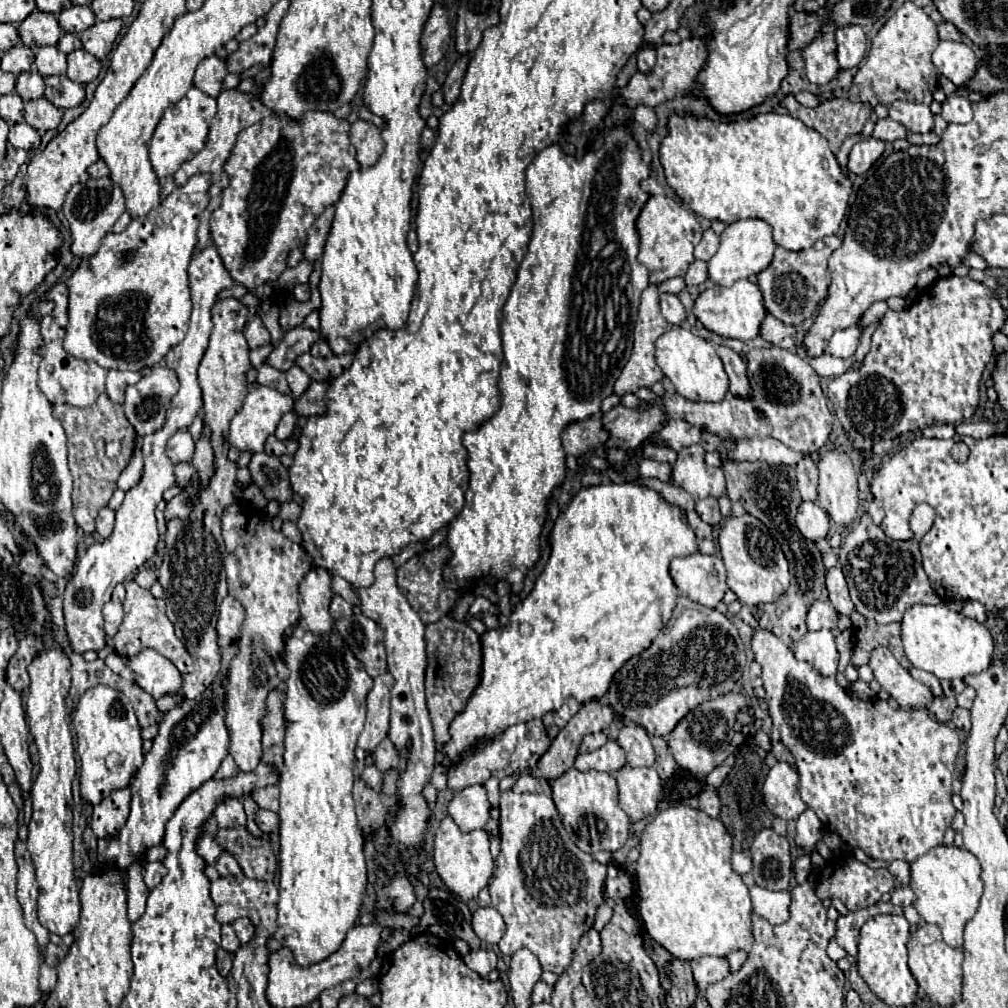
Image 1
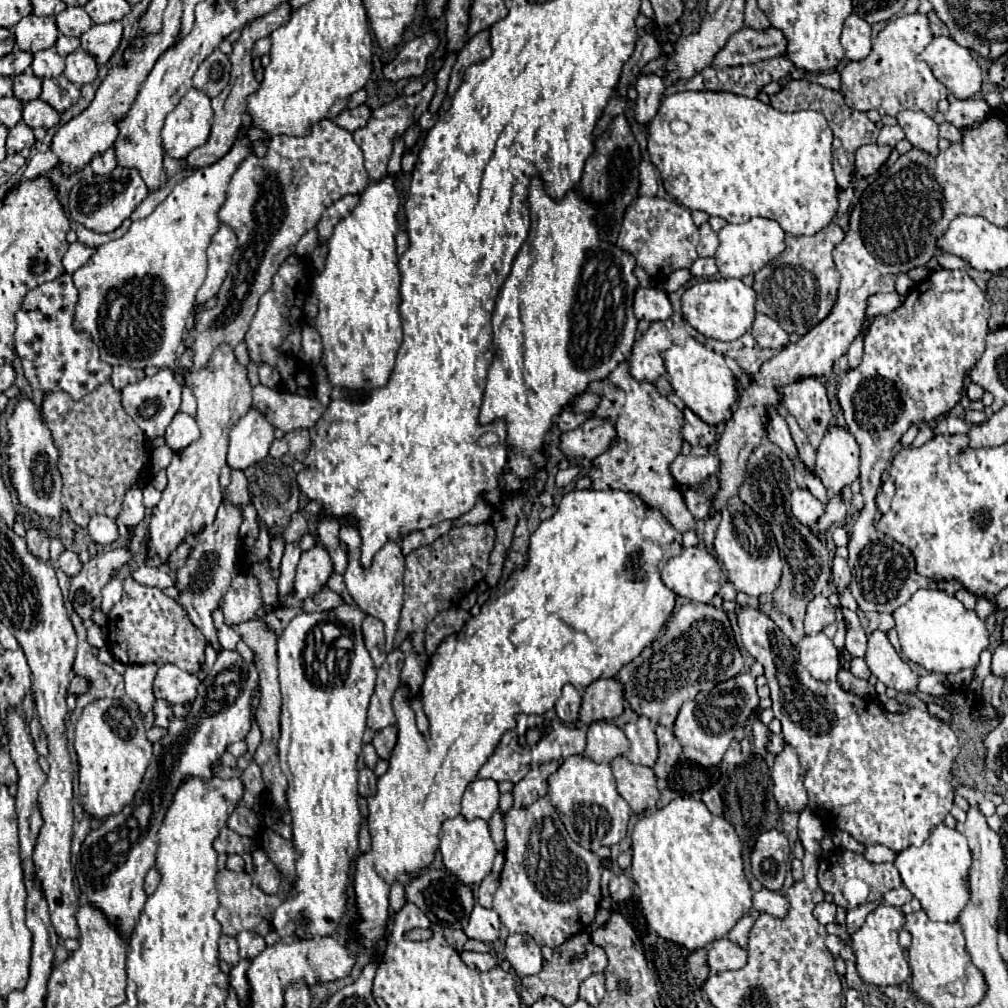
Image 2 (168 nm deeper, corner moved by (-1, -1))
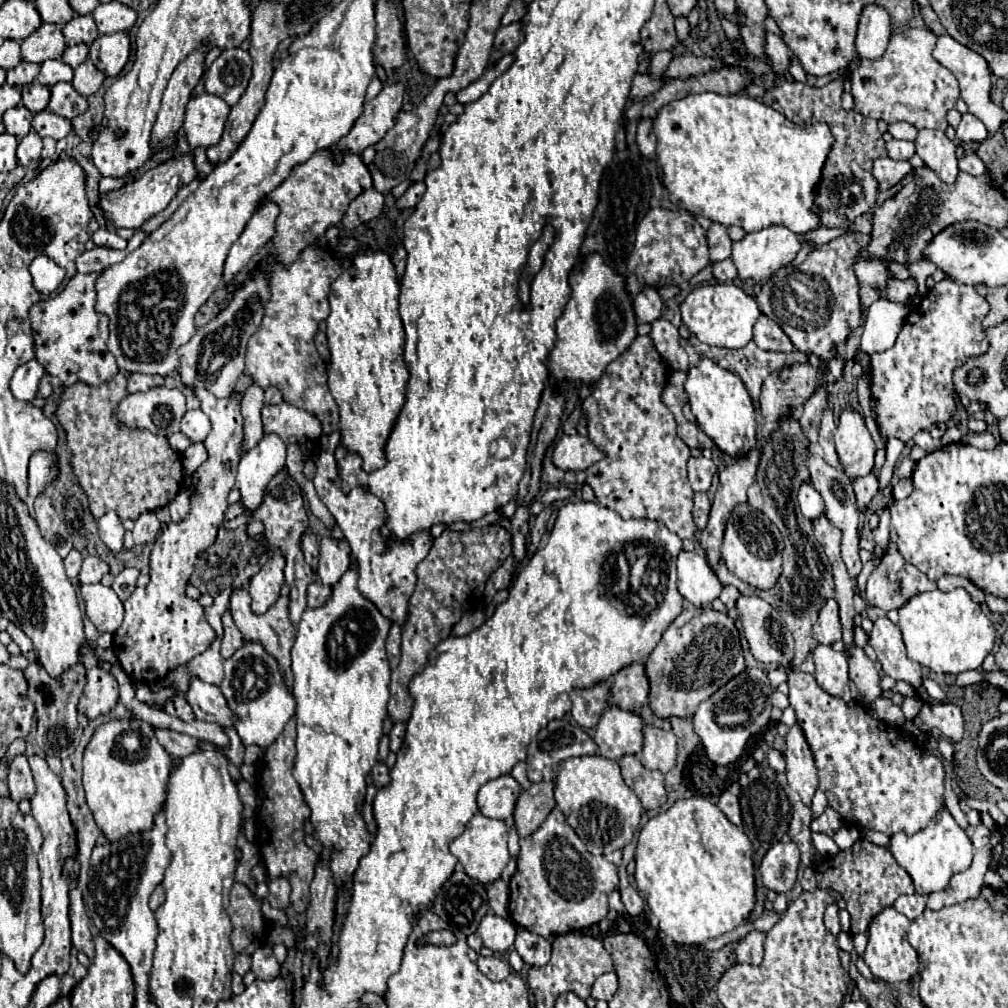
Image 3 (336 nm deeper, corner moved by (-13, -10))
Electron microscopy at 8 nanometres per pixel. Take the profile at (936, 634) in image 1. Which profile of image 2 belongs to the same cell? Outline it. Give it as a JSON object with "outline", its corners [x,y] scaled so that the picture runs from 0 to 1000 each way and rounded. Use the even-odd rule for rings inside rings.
{"outline":[[[911,585],[897,601],[887,607],[889,627],[895,647],[901,655],[917,661],[921,667],[948,669],[956,663],[968,663],[972,647],[980,643],[980,625],[976,617],[937,585]]]}

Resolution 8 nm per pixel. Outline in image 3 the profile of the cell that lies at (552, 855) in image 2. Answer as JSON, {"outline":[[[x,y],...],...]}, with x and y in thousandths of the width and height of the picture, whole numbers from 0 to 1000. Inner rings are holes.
{"outline":[[[554,801],[548,803],[538,820],[522,832],[516,832],[516,852],[510,870],[506,872],[506,908],[508,912],[524,920],[526,924],[544,930],[546,926],[556,928],[567,922],[581,922],[597,914],[603,906],[603,888],[613,880],[613,862],[599,848],[585,848],[581,838],[575,834],[571,824],[562,816],[562,811]]]}

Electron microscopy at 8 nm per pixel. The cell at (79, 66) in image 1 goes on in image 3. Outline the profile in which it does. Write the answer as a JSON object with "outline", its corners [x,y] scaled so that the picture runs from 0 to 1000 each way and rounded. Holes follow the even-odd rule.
{"outline":[[[85,59],[81,64],[77,64],[77,66],[73,68],[71,84],[73,84],[73,88],[75,88],[79,94],[87,96],[87,94],[91,94],[91,92],[95,92],[95,90],[99,88],[103,76],[105,76],[105,74],[103,74],[101,70],[97,70],[89,59]]]}

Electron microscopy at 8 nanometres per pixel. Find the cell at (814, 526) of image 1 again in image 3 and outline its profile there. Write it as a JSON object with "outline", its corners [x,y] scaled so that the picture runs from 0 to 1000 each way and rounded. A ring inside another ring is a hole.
{"outline":[[[804,479],[794,481],[792,499],[794,499],[794,507],[804,517],[810,517],[812,513],[817,511],[817,495],[813,493],[813,489]]]}

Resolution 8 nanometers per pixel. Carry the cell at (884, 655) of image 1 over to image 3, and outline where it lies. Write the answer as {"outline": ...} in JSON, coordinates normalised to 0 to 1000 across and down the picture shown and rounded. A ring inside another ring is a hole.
{"outline":[[[881,612],[869,614],[863,626],[863,640],[867,642],[879,670],[889,676],[901,676],[907,684],[915,680],[913,660],[899,652],[895,628],[889,618],[885,618]]]}

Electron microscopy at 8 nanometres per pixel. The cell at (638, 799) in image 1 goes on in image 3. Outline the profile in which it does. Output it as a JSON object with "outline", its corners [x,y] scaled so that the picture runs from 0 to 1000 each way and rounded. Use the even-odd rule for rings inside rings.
{"outline":[[[619,749],[613,757],[617,763],[619,777],[633,789],[641,805],[659,799],[661,783],[659,783],[659,769],[655,765],[641,763],[629,749]]]}

